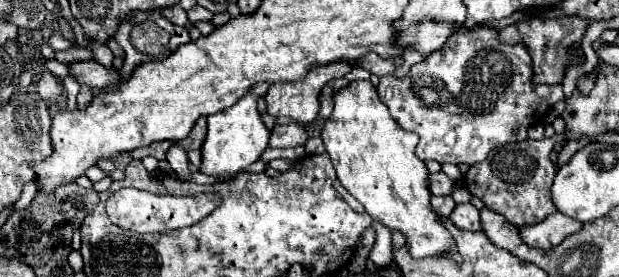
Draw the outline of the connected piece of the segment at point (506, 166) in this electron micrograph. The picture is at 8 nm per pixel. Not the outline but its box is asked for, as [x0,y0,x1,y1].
[465,132,567,226]

